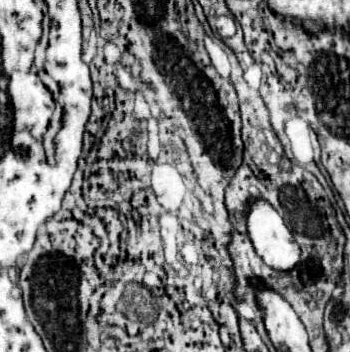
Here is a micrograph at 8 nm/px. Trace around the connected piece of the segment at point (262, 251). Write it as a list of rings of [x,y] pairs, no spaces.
[[[261,196],[247,200],[247,234],[257,254],[275,270],[291,270],[299,264],[299,246],[277,210]]]

